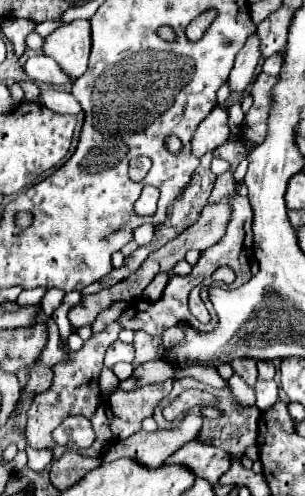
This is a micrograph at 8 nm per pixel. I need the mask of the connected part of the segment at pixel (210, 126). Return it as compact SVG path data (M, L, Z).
M214 108L196 128L192 138L192 152L194 156L204 156L206 152L214 152L218 146L230 140L230 126L228 126L228 110Z

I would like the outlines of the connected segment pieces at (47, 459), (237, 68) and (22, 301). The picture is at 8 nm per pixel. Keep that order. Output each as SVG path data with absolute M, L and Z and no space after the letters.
M27 445L26 453L28 467L37 472L43 470L53 459L53 454L48 449L35 450Z
M256 34L250 36L250 40L244 44L244 48L238 52L234 68L230 72L228 78L228 86L232 94L244 94L254 78L254 70L258 64L260 56L258 56L258 38Z
M37 287L35 289L25 289L21 292L16 300L16 303L20 306L35 305L39 303L39 300L44 295L43 288Z

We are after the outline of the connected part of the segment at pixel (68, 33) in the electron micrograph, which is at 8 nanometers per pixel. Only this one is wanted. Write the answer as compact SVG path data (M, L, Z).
M74 20L68 26L54 30L50 36L46 36L42 52L54 58L68 76L82 76L86 72L90 54L90 22Z

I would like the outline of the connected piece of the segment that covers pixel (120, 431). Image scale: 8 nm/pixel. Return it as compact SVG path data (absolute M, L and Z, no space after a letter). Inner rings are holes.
M174 378L162 384L146 384L132 392L114 392L108 398L106 414L114 440L126 440L142 428L142 420L152 416L154 406L170 394Z

